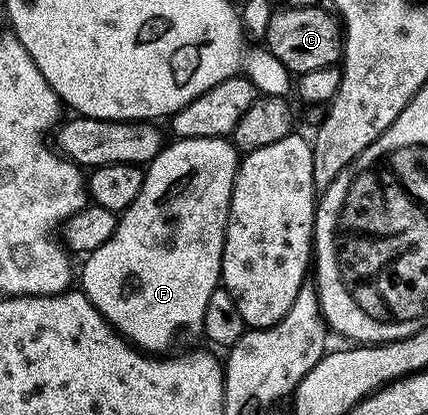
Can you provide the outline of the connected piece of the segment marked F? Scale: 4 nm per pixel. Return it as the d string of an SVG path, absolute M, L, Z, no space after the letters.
M207 137L206 139L190 139L177 138L172 142L165 144L153 161L148 162L144 169L144 182L138 191L138 195L134 199L134 203L130 203L130 207L119 214L116 230L114 235L110 235L110 239L106 239L106 243L102 243L102 247L98 247L98 251L87 254L83 258L84 266L78 269L78 285L83 293L88 296L90 303L94 303L94 307L103 315L113 329L120 336L131 341L137 349L148 355L164 355L169 351L175 350L177 347L184 347L191 337L200 337L204 327L204 316L206 315L206 303L210 300L210 295L214 295L214 291L221 284L220 264L222 263L222 255L224 254L224 236L226 235L226 227L228 226L228 216L230 215L230 199L234 191L234 183L236 182L236 173L240 169L242 160L241 154L229 138L225 137Z

